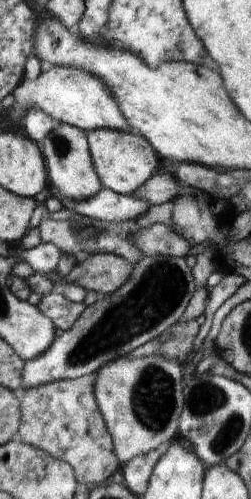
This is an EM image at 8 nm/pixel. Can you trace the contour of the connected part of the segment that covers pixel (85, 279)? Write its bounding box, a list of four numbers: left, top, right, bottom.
[65,253,135,296]

